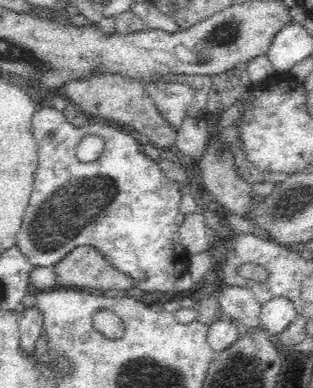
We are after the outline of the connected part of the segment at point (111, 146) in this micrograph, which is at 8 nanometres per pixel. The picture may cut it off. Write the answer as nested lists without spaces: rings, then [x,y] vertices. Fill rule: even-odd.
[[[50,106],[39,108],[31,124],[34,139],[37,140],[39,166],[35,172],[31,202],[25,210],[16,238],[17,247],[31,265],[53,267],[73,248],[87,245],[96,248],[119,272],[131,276],[135,288],[147,295],[151,292],[175,292],[175,282],[187,271],[189,257],[180,243],[175,224],[179,202],[187,190],[184,185],[163,174],[159,162],[145,155],[141,144],[131,134],[103,118],[90,117],[82,127],[75,127],[71,119]],[[85,136],[99,136],[105,140],[101,156],[91,164],[83,164],[76,157],[77,145]]]

